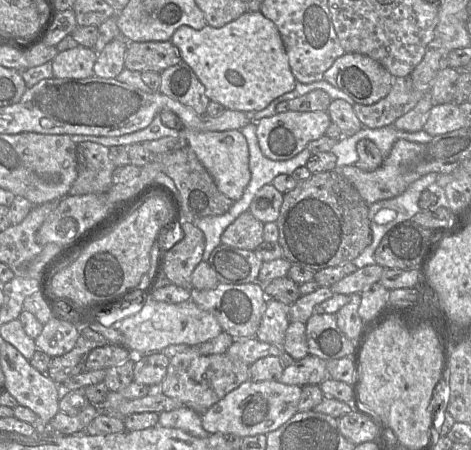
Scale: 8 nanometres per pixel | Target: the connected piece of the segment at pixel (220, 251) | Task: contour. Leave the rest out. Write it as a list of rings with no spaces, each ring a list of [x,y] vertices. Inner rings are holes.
[[[224,243],[214,248],[208,259],[219,283],[235,285],[256,282],[262,263],[255,251]]]

